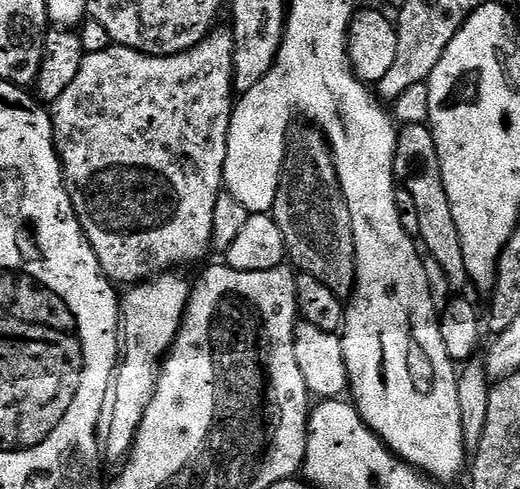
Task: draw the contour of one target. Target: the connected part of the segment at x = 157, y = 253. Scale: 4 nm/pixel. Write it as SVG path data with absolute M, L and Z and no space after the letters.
M223 26L209 32L205 40L198 42L198 46L173 56L147 56L136 48L113 46L101 52L87 53L74 82L62 93L62 98L58 98L55 104L51 105L52 141L56 143L56 154L60 158L60 167L64 170L64 185L70 194L70 202L74 206L84 237L90 242L101 270L113 285L143 284L145 280L151 280L154 276L180 270L183 264L192 264L210 252L214 230L214 202L218 202L224 188L226 146L234 107L233 62L232 34Z

